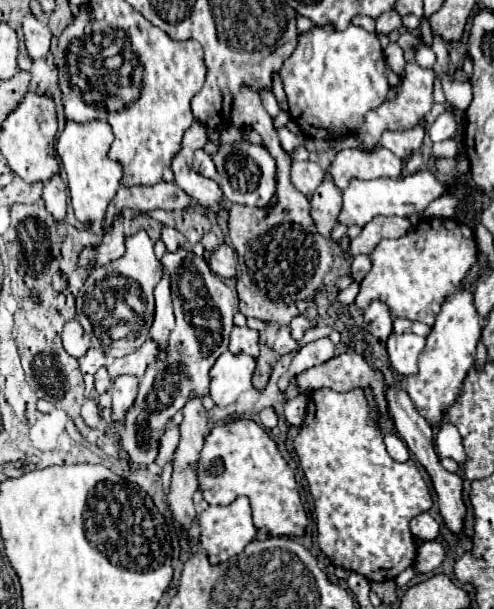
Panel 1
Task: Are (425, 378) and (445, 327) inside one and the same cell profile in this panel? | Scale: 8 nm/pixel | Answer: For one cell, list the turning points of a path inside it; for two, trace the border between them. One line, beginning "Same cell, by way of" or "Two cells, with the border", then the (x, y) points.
Same cell, by way of (441, 353)

